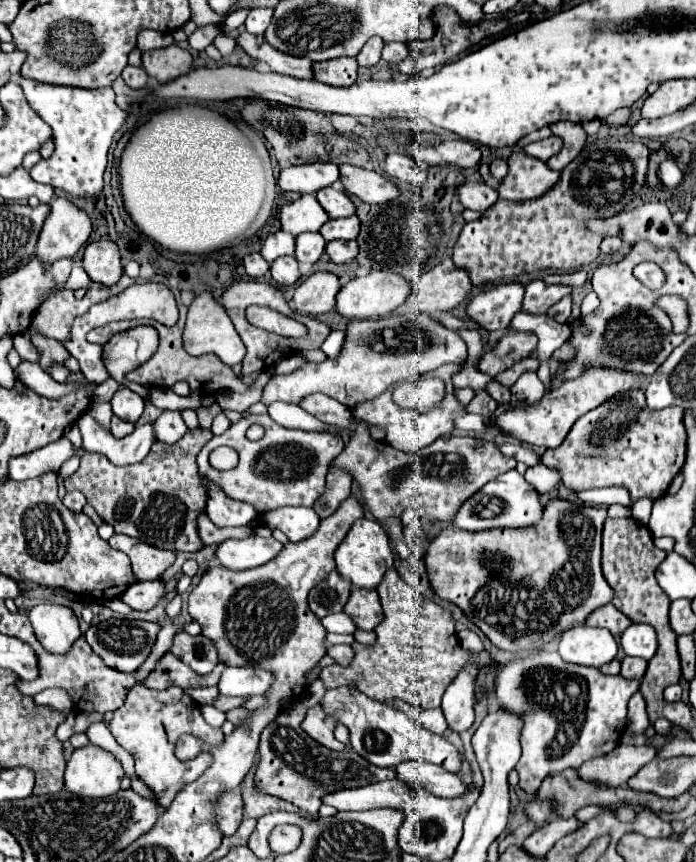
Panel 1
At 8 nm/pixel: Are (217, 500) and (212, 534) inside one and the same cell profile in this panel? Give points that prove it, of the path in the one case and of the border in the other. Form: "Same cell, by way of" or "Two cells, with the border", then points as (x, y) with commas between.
Two cells, with the border (205, 513), (219, 527), (246, 526), (246, 524), (251, 524), (253, 521), (258, 520)

